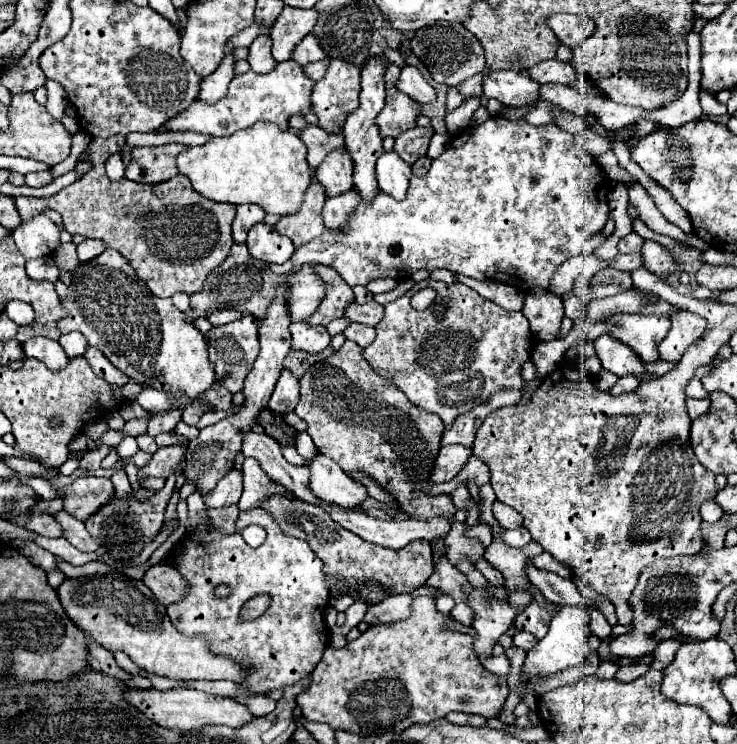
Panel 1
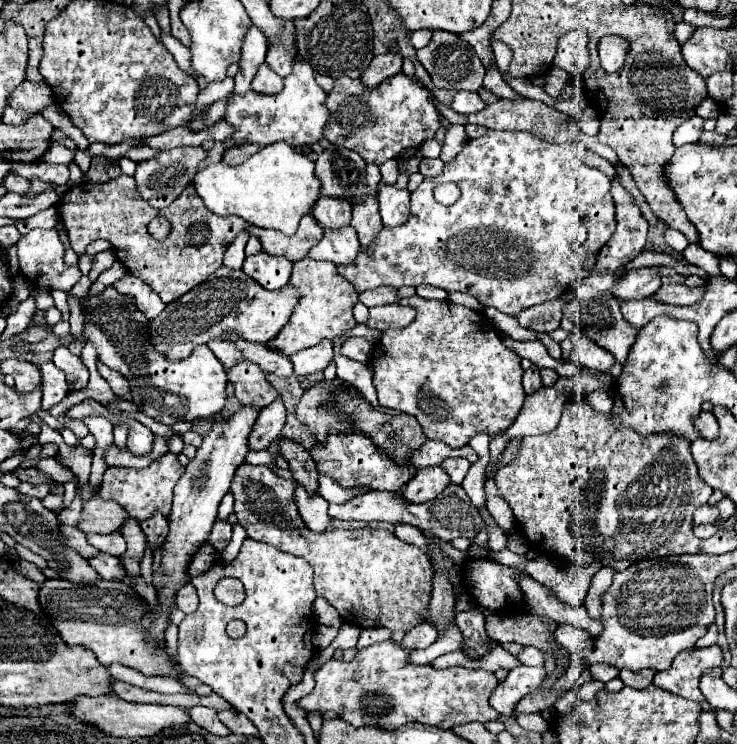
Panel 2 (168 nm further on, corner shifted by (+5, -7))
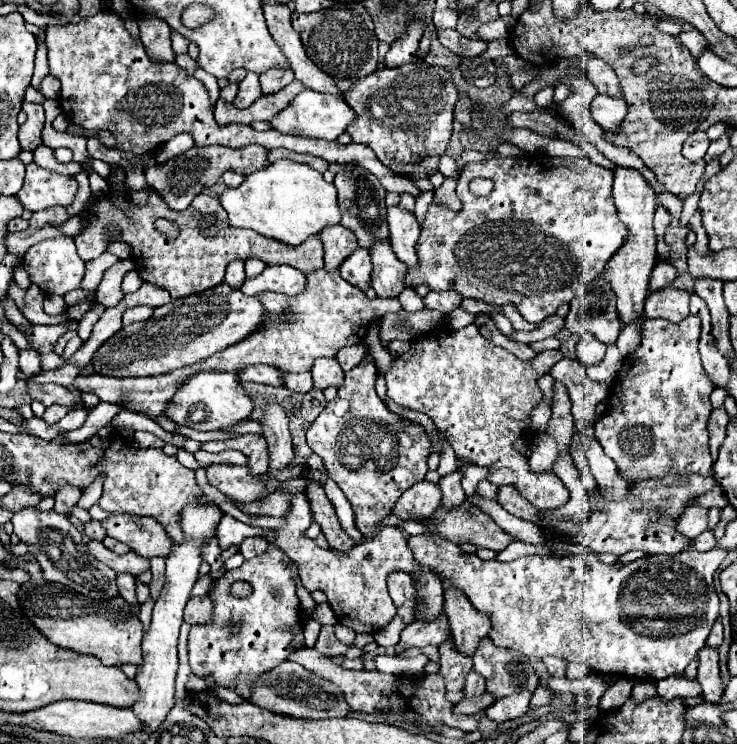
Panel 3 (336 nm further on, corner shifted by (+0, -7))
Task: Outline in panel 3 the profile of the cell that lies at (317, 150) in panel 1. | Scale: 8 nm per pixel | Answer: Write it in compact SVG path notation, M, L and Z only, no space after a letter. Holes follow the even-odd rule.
M356 164L354 170L342 170L336 174L334 186L338 190L338 204L342 210L340 224L356 234L360 248L372 250L372 240L390 240L388 220L386 220L386 204L384 204L386 190L376 180L376 176L372 176L370 172L366 172L364 168L360 168Z

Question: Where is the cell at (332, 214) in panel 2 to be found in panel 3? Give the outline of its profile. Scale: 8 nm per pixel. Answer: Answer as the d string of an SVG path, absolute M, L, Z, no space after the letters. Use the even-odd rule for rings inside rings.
M336 224L330 228L324 228L320 232L320 240L324 244L324 262L326 262L326 270L334 272L336 268L340 268L340 264L356 250L356 236L346 230L344 226Z

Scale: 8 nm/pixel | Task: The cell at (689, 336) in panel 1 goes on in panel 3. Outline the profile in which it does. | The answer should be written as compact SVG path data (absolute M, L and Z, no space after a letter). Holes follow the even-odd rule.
M688 316L680 324L672 324L668 320L644 320L642 324L642 342L638 350L628 356L612 384L612 394L608 398L610 410L602 416L596 426L594 434L600 440L604 454L610 456L616 466L618 474L628 480L650 480L662 478L666 474L700 474L712 476L712 456L708 450L708 416L712 412L710 392L712 380L706 376L700 352L698 352L698 338L700 338L700 318Z

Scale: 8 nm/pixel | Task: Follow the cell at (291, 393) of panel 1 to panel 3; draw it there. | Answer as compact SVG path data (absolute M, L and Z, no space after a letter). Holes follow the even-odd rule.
M244 434L244 436L240 436L236 440L228 440L228 442L202 442L200 448L206 452L222 452L226 448L240 450L248 458L246 466L252 470L254 476L260 476L268 470L268 444L266 444L264 436Z

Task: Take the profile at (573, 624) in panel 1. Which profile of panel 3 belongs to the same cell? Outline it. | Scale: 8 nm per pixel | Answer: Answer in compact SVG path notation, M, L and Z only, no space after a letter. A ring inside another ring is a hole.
M524 690L520 694L514 694L514 696L508 696L504 700L496 700L490 708L486 708L486 716L492 720L492 722L506 722L506 720L514 720L514 718L520 718L528 712L528 706L530 704L530 694Z

